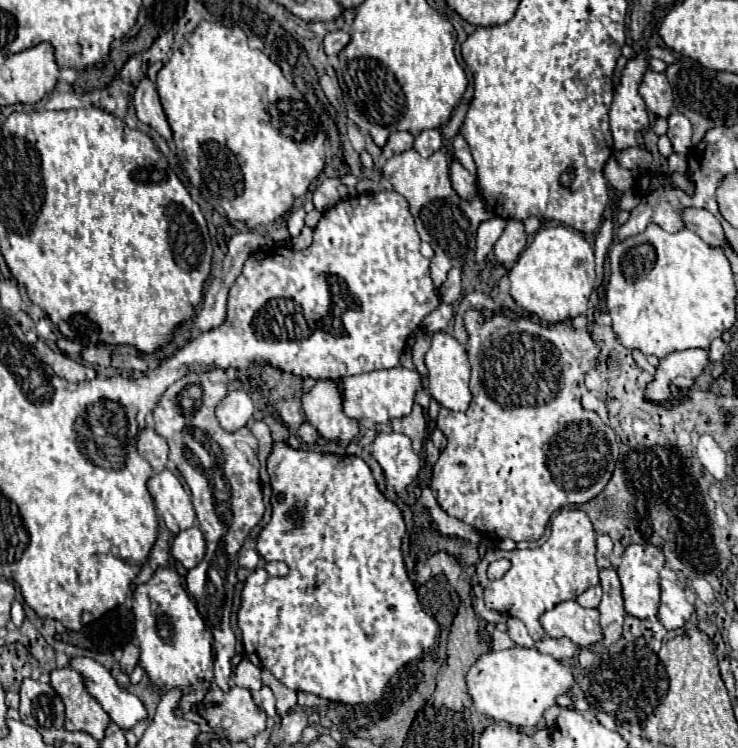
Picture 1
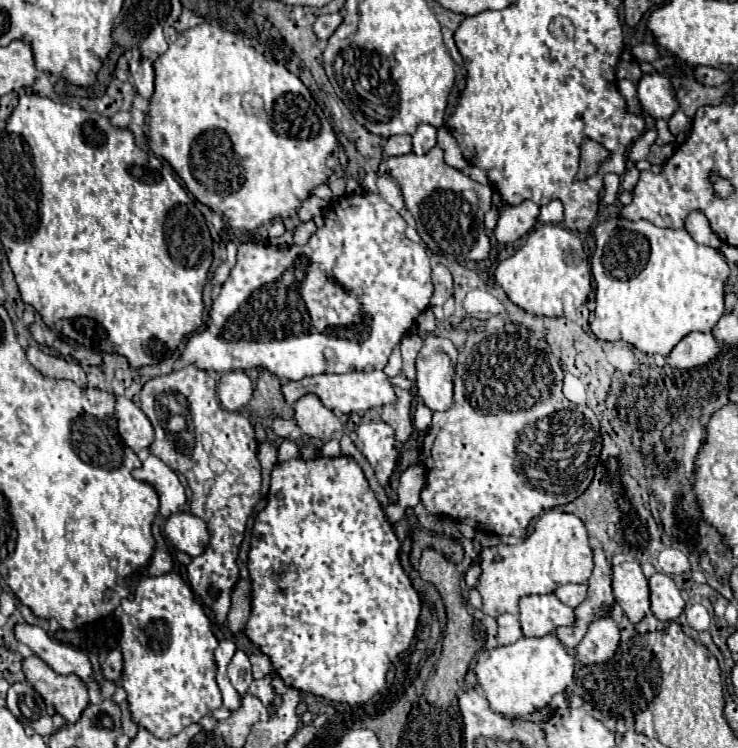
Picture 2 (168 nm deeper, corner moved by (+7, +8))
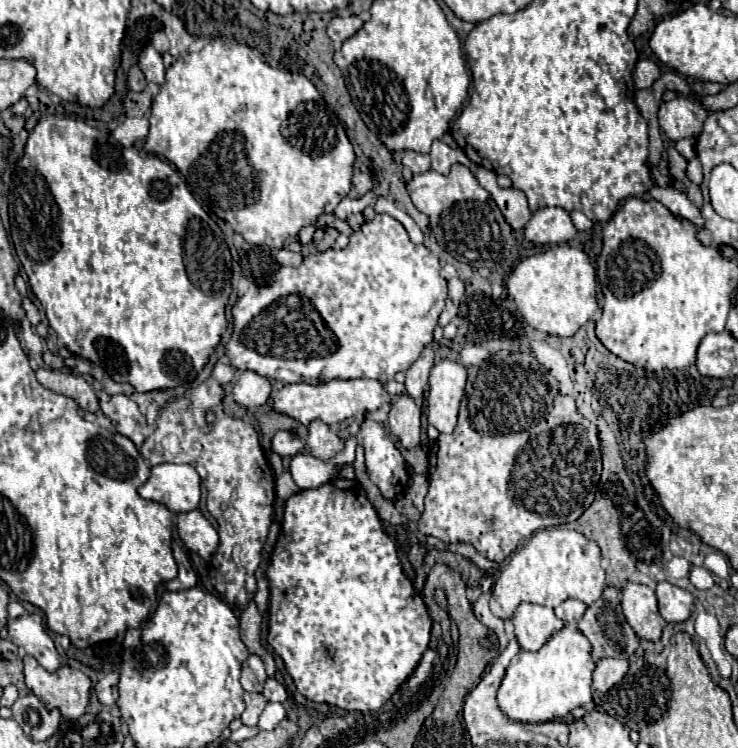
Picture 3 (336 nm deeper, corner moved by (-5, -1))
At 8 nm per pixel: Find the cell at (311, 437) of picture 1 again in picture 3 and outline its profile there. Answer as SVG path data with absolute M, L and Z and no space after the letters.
M276 432L272 438L272 450L282 458L292 458L304 448L304 442L292 432Z

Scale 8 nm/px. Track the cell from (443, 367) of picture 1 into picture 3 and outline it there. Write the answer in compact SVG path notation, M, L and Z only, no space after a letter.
M440 360L430 370L428 422L442 434L450 434L456 426L458 406L464 396L466 368L454 360Z

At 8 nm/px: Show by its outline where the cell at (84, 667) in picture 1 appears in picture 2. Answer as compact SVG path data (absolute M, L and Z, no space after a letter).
M16 625L16 639L24 645L28 645L42 661L46 661L56 673L60 675L78 675L90 691L100 691L100 683L94 679L94 669L82 651L78 651L72 645L60 643L52 637L42 627L34 625Z

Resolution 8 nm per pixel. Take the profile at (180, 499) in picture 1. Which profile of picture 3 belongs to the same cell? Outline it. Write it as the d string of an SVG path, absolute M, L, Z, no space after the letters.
M156 464L150 478L138 488L146 500L160 502L172 512L190 512L198 508L200 478L190 464Z

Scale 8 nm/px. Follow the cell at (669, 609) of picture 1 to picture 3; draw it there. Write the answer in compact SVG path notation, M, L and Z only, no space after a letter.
M658 582L656 598L660 614L666 622L684 622L692 612L694 596L688 590L682 590L670 582Z

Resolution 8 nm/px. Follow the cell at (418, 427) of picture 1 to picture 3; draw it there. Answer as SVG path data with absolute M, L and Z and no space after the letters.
M400 394L392 402L388 424L404 448L416 448L420 444L420 408L408 394Z

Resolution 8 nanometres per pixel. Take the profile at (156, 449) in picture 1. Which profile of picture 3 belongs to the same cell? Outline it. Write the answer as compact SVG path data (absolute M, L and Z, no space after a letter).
M116 394L110 396L110 400L100 400L100 412L108 416L108 420L122 436L130 438L136 446L142 446L142 442L146 440L142 434L142 426L146 426L146 418L140 414L138 406L130 398Z

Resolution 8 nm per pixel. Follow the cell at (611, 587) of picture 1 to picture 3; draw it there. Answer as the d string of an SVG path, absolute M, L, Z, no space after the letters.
M604 658L596 662L594 670L594 690L604 696L614 684L618 684L628 672L628 662L620 658Z

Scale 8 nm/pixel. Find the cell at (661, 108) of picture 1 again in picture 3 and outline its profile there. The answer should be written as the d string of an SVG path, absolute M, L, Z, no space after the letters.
M674 98L664 102L658 112L660 128L670 140L696 138L710 112L696 98Z

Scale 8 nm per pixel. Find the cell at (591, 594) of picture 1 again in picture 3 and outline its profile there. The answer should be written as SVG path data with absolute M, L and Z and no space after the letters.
M566 600L566 602L562 602L558 608L554 608L554 612L556 612L556 616L560 618L560 620L564 620L568 626L576 626L578 624L578 620L582 618L582 614L586 612L586 604L584 602L580 602L580 600Z

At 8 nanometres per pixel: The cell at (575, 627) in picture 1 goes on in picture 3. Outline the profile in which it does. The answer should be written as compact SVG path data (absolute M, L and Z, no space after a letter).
M522 602L516 608L510 622L514 624L514 634L520 648L528 652L540 650L556 630L564 628L564 622L556 618L554 610L528 602Z

